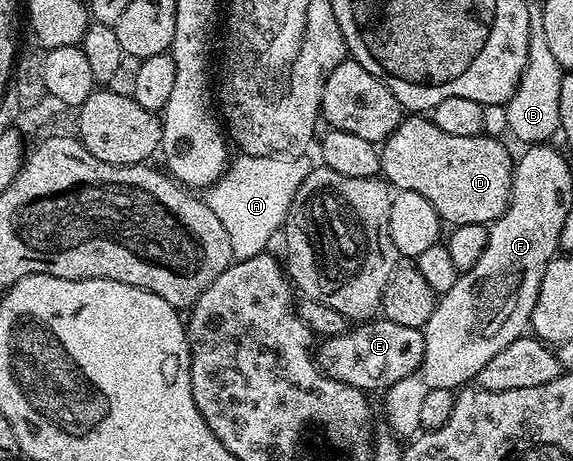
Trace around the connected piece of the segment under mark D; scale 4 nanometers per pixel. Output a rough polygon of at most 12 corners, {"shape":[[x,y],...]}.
{"shape":[[402,117],[380,143],[390,187],[450,227],[509,207],[515,158],[499,139]]}

